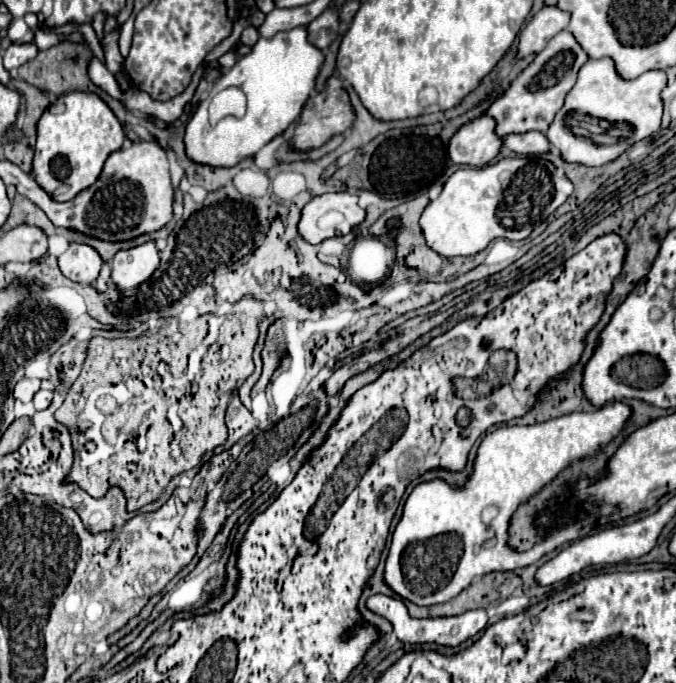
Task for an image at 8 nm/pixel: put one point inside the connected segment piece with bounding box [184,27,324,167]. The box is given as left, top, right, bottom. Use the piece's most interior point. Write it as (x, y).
(277, 76)

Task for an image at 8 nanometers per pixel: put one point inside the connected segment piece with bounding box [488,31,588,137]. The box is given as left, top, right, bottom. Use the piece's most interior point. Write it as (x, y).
(534, 97)

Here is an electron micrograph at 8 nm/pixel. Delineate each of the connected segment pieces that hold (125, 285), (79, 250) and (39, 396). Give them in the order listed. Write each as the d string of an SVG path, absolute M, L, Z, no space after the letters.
M152 241L138 245L138 247L132 247L128 251L118 251L116 257L112 259L112 283L116 285L116 291L122 297L132 297L138 293L138 287L154 275L158 265L160 265L160 253Z
M72 243L68 251L58 257L58 267L70 281L90 285L98 279L98 273L102 269L102 259L92 247Z
M40 389L36 395L34 395L34 399L32 399L32 403L34 403L34 407L38 409L38 411L42 411L42 409L46 409L50 403L52 403L52 391L46 391L46 389Z

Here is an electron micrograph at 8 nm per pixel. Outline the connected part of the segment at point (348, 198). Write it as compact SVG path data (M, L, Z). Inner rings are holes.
M348 191L324 193L304 207L298 231L308 243L320 243L328 237L348 235L364 219L366 211L358 205L356 195Z

